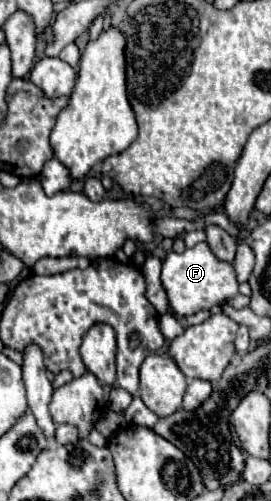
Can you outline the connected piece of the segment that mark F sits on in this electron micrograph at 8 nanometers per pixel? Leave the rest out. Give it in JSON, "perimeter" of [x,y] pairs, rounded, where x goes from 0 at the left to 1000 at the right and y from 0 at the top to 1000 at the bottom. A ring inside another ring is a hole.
{"perimeter":[[[760,483],[686,495],[672,507],[627,503],[598,523],[598,571],[613,579],[627,615],[664,635],[708,631],[753,615],[782,615],[790,607],[878,587],[878,563],[856,527],[804,519]]]}

